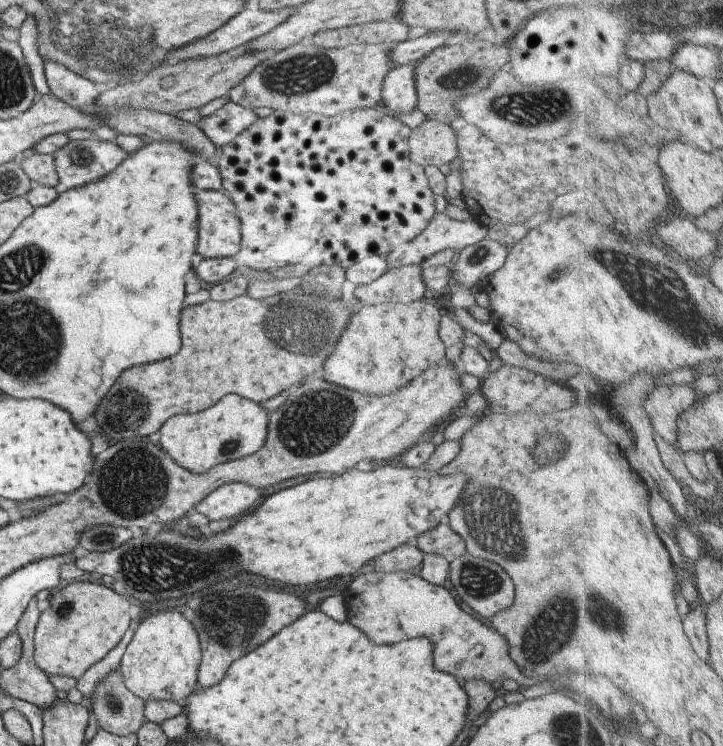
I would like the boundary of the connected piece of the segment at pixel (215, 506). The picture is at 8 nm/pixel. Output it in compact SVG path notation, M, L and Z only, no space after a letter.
M225 483L210 492L195 510L206 516L209 522L221 518L232 518L233 522L263 500L259 491L243 483Z

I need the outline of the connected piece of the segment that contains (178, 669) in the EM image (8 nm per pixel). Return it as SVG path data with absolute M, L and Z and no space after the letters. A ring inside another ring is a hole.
M159 612L146 616L137 626L118 666L124 685L144 701L180 703L196 686L201 660L198 634L179 612Z

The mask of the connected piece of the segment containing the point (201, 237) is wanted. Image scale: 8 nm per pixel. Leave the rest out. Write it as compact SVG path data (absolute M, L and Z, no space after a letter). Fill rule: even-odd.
M195 190L197 209L197 238L194 252L203 259L233 257L239 250L240 226L236 208L225 194L219 190Z

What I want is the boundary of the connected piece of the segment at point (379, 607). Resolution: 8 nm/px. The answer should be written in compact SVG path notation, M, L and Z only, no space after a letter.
M371 570L355 577L345 598L347 622L357 626L373 644L397 644L409 638L427 638L433 652L433 668L455 676L459 686L471 679L492 682L511 678L520 688L533 681L524 677L508 655L508 642L491 625L483 624L463 612L441 585L423 580L416 571L391 573Z

